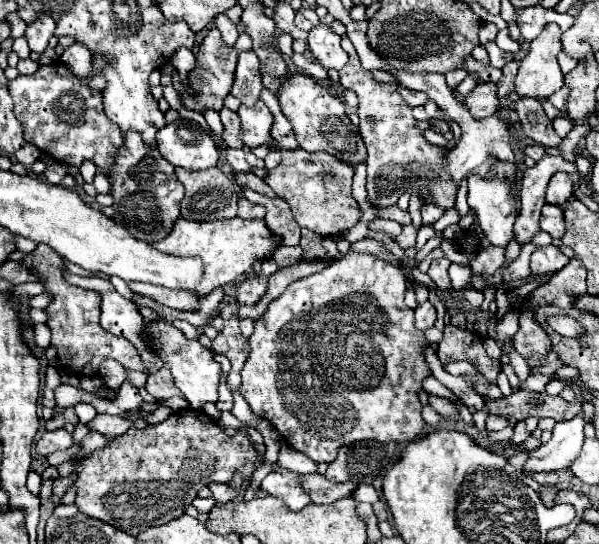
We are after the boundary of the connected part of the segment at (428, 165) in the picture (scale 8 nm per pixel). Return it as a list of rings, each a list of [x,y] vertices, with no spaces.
[[[344,36],[342,48],[350,54],[348,64],[340,70],[340,84],[348,90],[354,90],[360,104],[358,104],[358,116],[360,116],[360,136],[368,150],[368,202],[372,206],[392,206],[402,194],[420,194],[422,202],[426,202],[426,192],[430,192],[430,204],[436,204],[440,208],[454,208],[456,202],[456,190],[454,182],[446,172],[442,172],[442,156],[450,150],[448,146],[434,146],[430,144],[422,130],[416,128],[416,118],[412,116],[412,108],[406,106],[402,96],[398,94],[398,84],[378,82],[374,80],[370,70],[364,70],[358,54],[352,46],[352,42]]]

